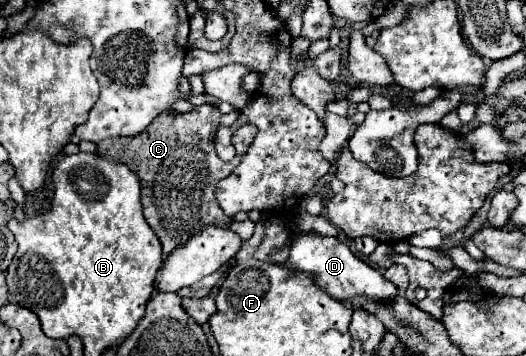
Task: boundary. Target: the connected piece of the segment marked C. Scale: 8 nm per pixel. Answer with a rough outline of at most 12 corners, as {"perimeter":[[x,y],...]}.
{"perimeter":[[216,106],[162,112],[144,132],[98,142],[142,184],[164,258],[202,226],[236,158],[216,156]]}

